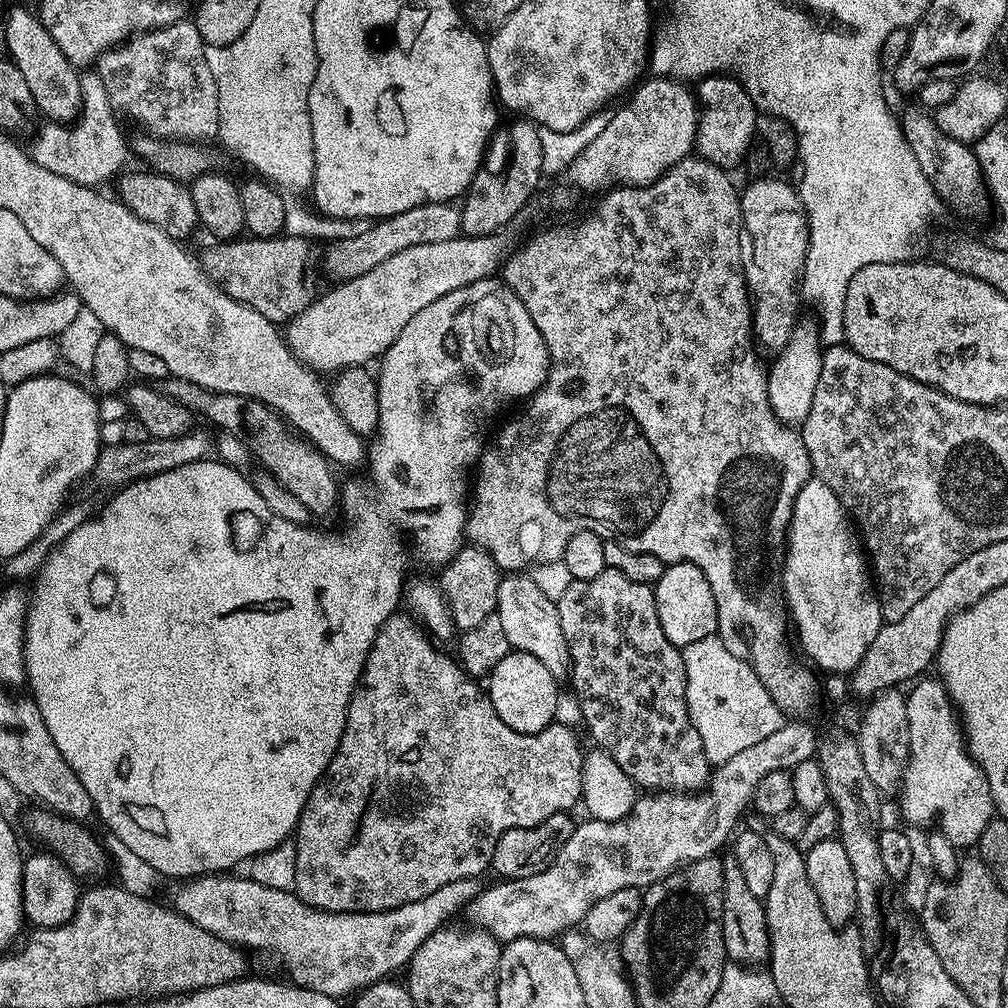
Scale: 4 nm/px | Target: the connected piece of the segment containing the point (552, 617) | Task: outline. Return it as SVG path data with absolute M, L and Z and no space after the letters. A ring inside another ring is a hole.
M508 574L501 579L494 615L502 618L502 630L506 633L509 649L534 654L556 681L569 679L570 646L566 646L566 634L562 634L562 618L558 618L556 602L546 598L528 574Z

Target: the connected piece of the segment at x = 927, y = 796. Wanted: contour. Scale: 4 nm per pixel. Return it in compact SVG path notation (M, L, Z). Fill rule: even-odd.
M917 679L911 685L912 693L909 691L906 696L906 722L910 726L910 750L908 765L898 789L900 812L904 815L905 825L917 824L918 827L924 828L923 830L935 826L939 832L946 834L946 838L950 838L950 842L956 844L957 849L968 850L964 848L970 847L971 844L973 847L979 841L982 830L986 830L988 823L994 819L990 782L968 752L956 705L948 696L948 691L939 679L928 679Z

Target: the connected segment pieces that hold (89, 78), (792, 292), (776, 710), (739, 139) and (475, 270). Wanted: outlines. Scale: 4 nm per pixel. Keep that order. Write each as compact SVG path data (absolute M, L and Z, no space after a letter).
M88 70L80 77L82 104L80 114L71 124L45 123L40 133L35 133L36 141L30 147L30 155L38 166L44 166L54 174L87 188L104 186L108 179L119 177L124 164L126 140L120 133L117 113L106 94L106 86L96 70Z
M756 180L748 189L743 189L740 192L740 265L744 267L752 305L752 335L761 349L769 348L772 354L784 349L801 315L807 257L808 216L799 191L784 180Z
M719 635L702 638L702 642L694 642L690 646L682 649L684 653L684 665L686 666L686 702L688 703L688 717L692 719L694 730L698 730L698 738L702 738L702 750L706 750L706 758L709 765L719 766L734 754L746 750L746 746L755 746L762 742L774 730L778 730L781 724L785 723L785 713L770 698L766 686L754 674L751 664L742 662L726 650L726 646L721 642Z
M727 74L706 76L695 85L694 95L700 107L700 121L696 127L695 151L701 160L709 160L722 169L732 167L743 158L752 138L757 135L758 113L750 94L736 81L736 77Z
M461 234L446 242L410 246L410 250L402 250L394 254L394 258L386 258L386 262L378 262L374 270L337 283L325 296L324 293L317 295L306 310L287 321L288 349L317 374L336 374L345 368L371 365L371 360L373 363L383 356L398 334L402 334L402 326L406 326L418 310L430 306L430 302L438 302L438 298L450 294L450 290L489 279L505 255L504 238L500 234Z

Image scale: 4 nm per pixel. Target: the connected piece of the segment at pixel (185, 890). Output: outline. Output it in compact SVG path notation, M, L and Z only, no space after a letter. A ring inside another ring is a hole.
M236 874L197 876L181 883L184 885L173 894L171 907L180 916L194 922L194 926L202 926L202 930L241 950L253 948L256 952L272 952L274 959L284 963L284 968L288 971L287 979L291 983L337 998L348 995L351 997L359 993L361 988L389 979L396 974L392 972L399 968L401 971L412 961L412 955L418 950L418 946L422 946L422 942L426 942L430 934L445 927L455 912L461 913L482 887L481 881L476 878L446 882L446 886L438 886L438 890L434 890L434 894L426 894L426 898L406 902L400 908L391 908L385 912L323 912L302 903L295 891L271 889L244 876L232 875Z

